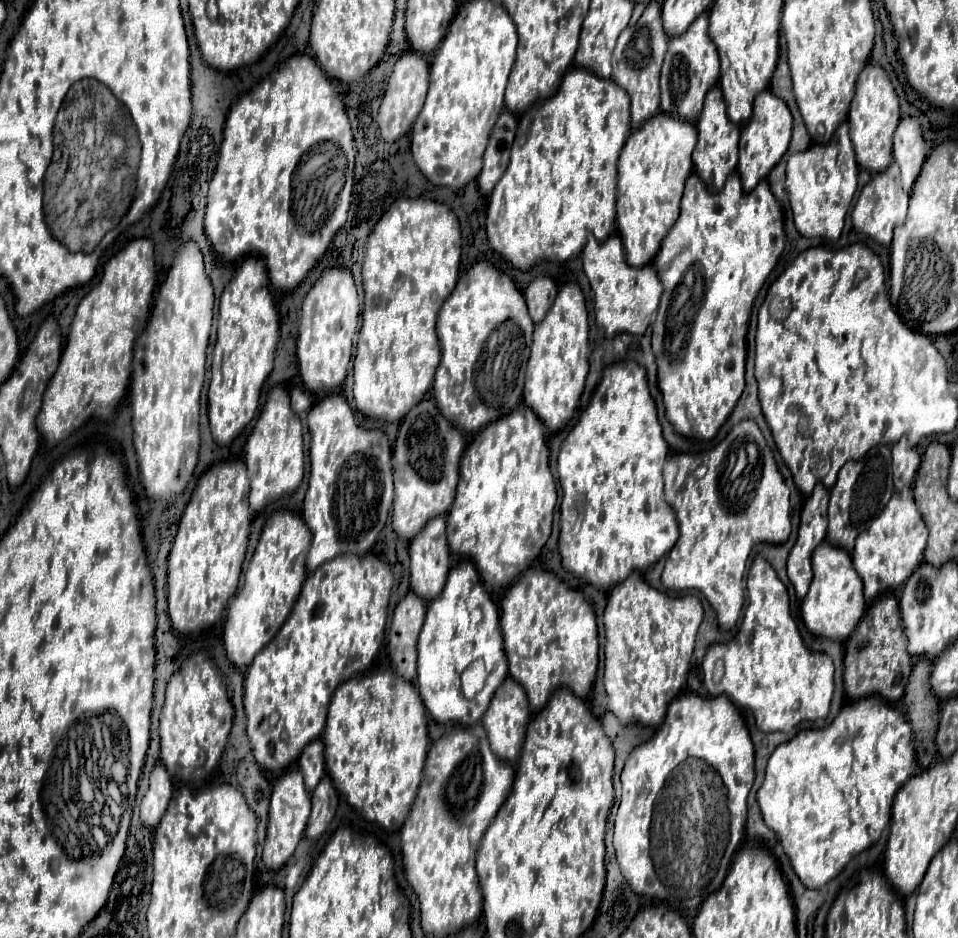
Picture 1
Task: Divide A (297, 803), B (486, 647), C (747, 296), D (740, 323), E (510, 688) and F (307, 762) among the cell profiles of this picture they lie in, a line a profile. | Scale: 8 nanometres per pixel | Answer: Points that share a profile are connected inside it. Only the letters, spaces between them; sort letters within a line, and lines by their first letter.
A
B
C D
E
F

